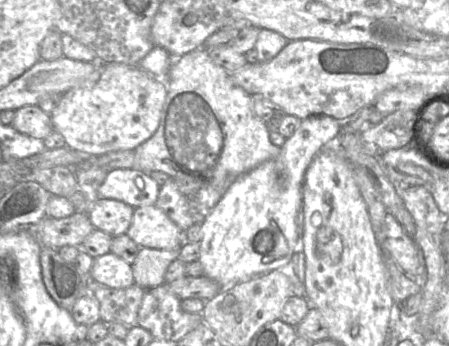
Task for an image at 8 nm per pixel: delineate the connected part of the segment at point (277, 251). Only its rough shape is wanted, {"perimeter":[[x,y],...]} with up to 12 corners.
{"perimeter":[[302,119],[201,222],[198,261],[228,287],[300,245],[302,187],[340,121]]}

